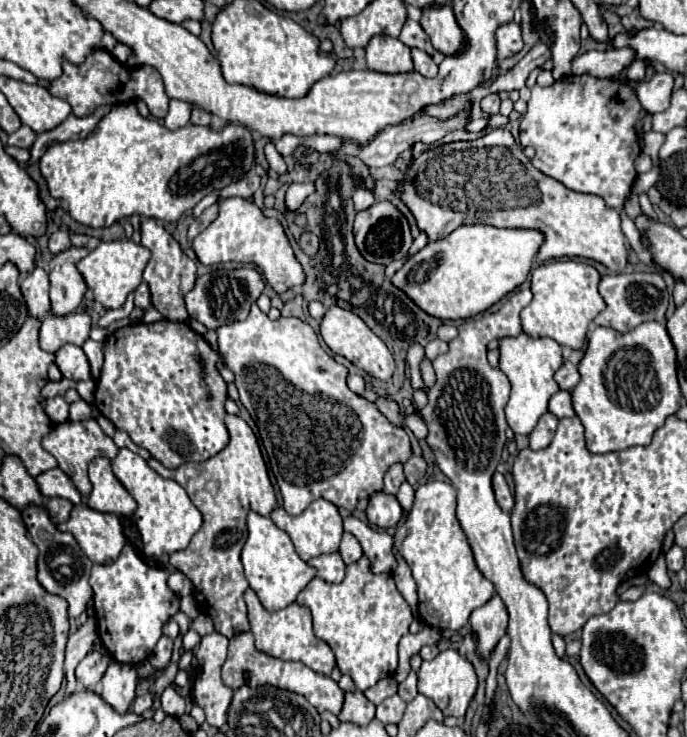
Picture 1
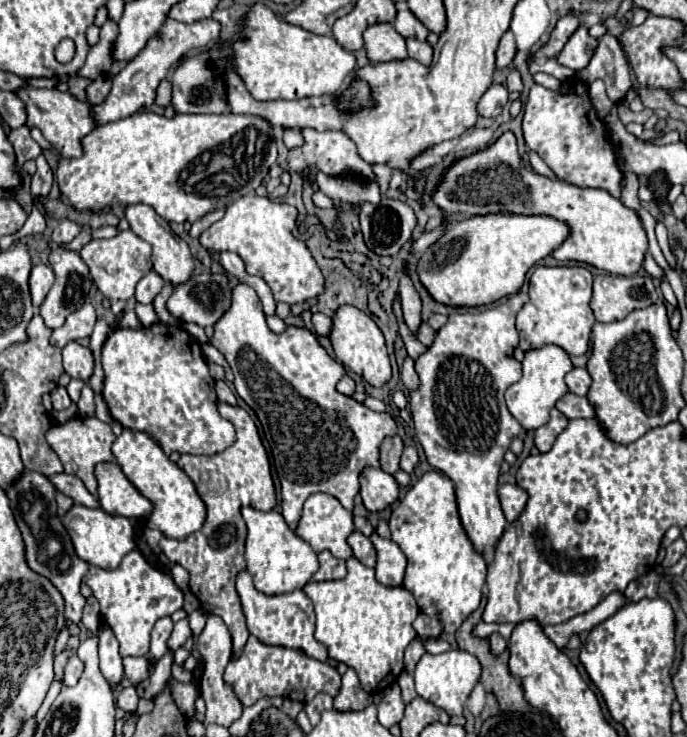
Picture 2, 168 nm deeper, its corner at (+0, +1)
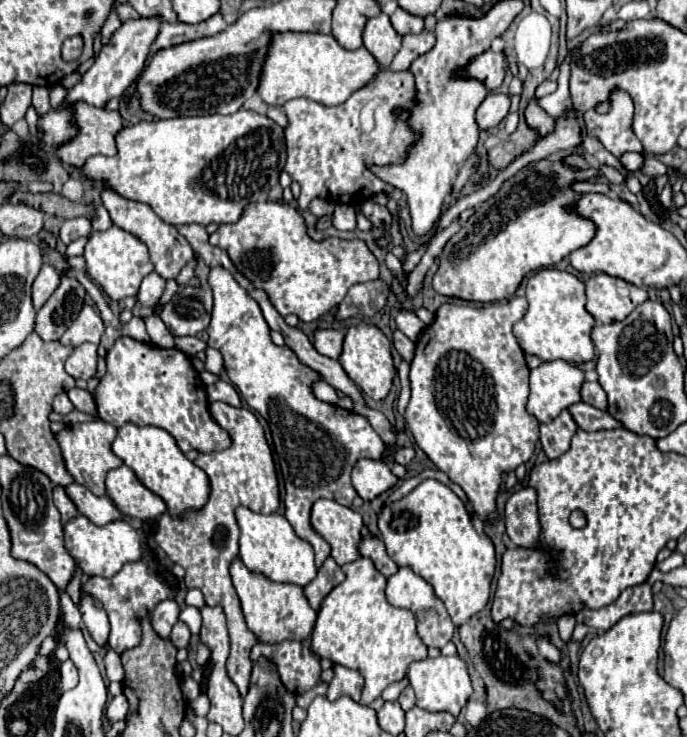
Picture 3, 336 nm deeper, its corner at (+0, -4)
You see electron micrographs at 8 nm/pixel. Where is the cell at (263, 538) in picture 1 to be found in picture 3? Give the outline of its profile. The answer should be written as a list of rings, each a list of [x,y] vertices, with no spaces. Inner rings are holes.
[[[237,507],[235,509],[237,523],[241,527],[241,537],[239,537],[239,557],[245,563],[245,567],[253,573],[265,575],[267,579],[275,583],[293,583],[305,587],[311,583],[317,575],[317,565],[313,561],[313,549],[307,541],[299,539],[289,525],[289,521],[279,515],[263,515],[263,513],[253,513],[247,507]]]

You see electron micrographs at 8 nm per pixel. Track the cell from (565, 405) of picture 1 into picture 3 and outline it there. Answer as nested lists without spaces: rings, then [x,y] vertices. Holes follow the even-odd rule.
[[[575,403],[569,407],[571,417],[575,419],[577,427],[583,431],[601,431],[601,429],[613,429],[619,427],[619,421],[615,421],[607,411],[601,411],[589,403]]]

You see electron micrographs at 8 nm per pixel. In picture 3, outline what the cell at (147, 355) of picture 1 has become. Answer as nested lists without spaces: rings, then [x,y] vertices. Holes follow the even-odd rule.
[[[119,337],[107,351],[105,361],[107,373],[101,377],[95,391],[97,413],[103,421],[115,427],[123,427],[125,423],[161,427],[175,439],[183,453],[191,449],[213,453],[231,445],[229,433],[211,417],[205,383],[199,379],[191,357],[183,351]]]

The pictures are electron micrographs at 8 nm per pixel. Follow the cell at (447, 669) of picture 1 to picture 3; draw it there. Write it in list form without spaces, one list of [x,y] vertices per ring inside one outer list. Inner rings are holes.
[[[439,655],[437,659],[427,657],[427,659],[421,659],[421,661],[413,661],[409,665],[407,677],[411,681],[415,695],[417,695],[417,707],[421,707],[425,711],[449,711],[451,715],[457,717],[461,707],[467,703],[469,695],[473,693],[467,665],[457,655],[453,655],[453,657]]]

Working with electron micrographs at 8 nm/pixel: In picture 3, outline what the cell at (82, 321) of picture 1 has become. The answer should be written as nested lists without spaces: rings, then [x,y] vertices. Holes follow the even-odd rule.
[[[85,305],[79,313],[79,317],[73,321],[73,325],[63,333],[59,339],[61,345],[71,345],[77,347],[81,343],[99,343],[103,335],[103,321],[101,317],[93,311],[93,307]]]

